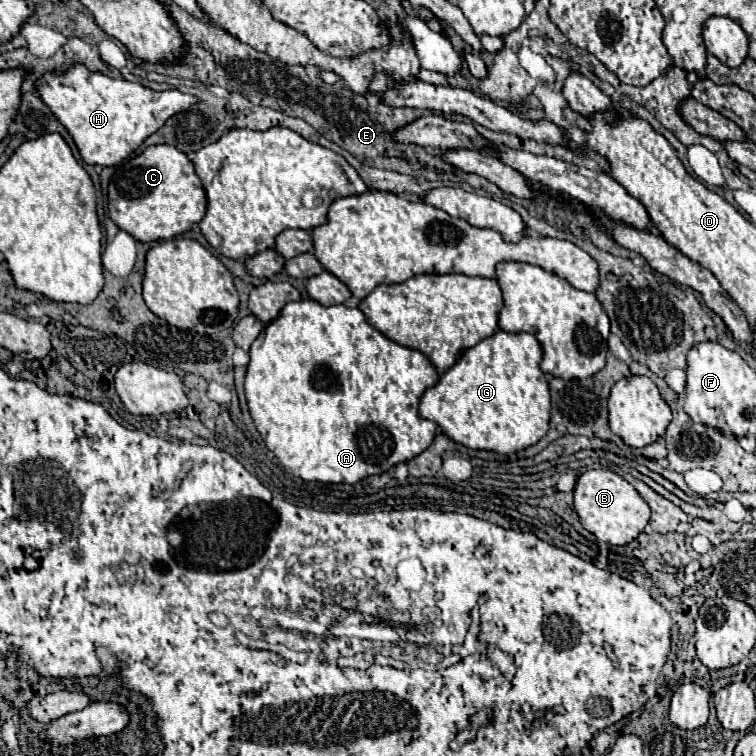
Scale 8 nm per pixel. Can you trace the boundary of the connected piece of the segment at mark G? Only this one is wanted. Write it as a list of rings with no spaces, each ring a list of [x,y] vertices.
[[[496,331],[494,335],[466,349],[458,357],[458,361],[446,373],[440,375],[438,383],[422,393],[420,415],[424,419],[434,421],[452,441],[462,443],[470,449],[488,449],[504,455],[518,453],[538,443],[548,431],[550,391],[544,373],[540,371],[540,361],[542,361],[542,349],[534,335]]]

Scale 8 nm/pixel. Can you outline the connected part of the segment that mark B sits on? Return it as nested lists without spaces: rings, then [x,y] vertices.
[[[610,469],[586,471],[578,477],[574,487],[574,511],[586,531],[594,533],[598,541],[612,545],[628,545],[644,531],[650,521],[650,509],[646,501],[636,493],[636,489]]]

